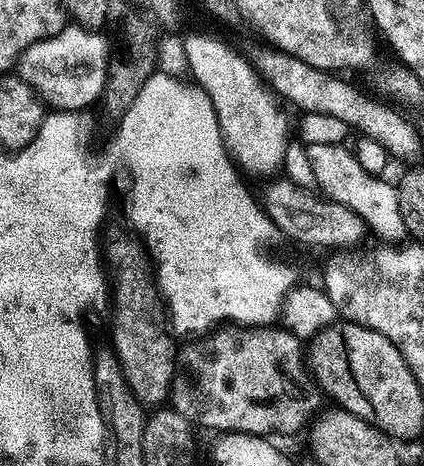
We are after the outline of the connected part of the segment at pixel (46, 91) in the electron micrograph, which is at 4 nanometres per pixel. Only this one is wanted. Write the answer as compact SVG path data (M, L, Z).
M67 23L58 36L41 40L29 48L17 65L16 72L34 93L51 109L60 112L82 112L89 104L103 99L110 74L110 44L98 30Z

